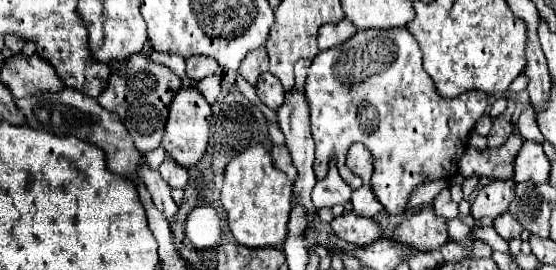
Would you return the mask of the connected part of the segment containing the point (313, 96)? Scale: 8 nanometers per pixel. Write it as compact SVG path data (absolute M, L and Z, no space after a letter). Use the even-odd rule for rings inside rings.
M407 29L359 31L343 45L319 51L313 59L313 65L309 67L305 91L311 107L311 133L315 141L315 177L325 179L329 171L329 161L331 157L335 157L341 179L351 189L359 189L363 181L347 169L345 153L353 143L363 143L373 155L373 193L391 215L401 215L405 211L409 193L417 185L439 179L449 181L457 175L457 163L467 147L467 137L489 105L487 93L481 91L465 91L461 93L461 97L453 99L443 99L441 95L437 95L431 77L423 69L419 45Z

